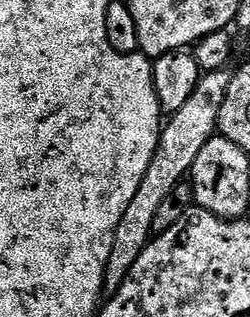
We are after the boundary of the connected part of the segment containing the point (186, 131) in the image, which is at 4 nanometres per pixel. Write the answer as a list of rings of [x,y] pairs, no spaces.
[[[229,68],[203,72],[199,76],[197,87],[188,97],[188,103],[184,103],[180,111],[169,114],[168,120],[163,124],[152,163],[140,183],[140,189],[136,191],[136,195],[132,195],[132,203],[128,203],[118,230],[114,232],[114,246],[110,249],[110,261],[106,265],[104,280],[107,290],[117,291],[121,287],[122,280],[130,274],[130,268],[134,266],[155,232],[154,216],[161,211],[166,196],[173,191],[174,185],[184,181],[195,162],[196,153],[208,143],[210,137],[215,136],[218,112],[232,77],[233,72]]]

